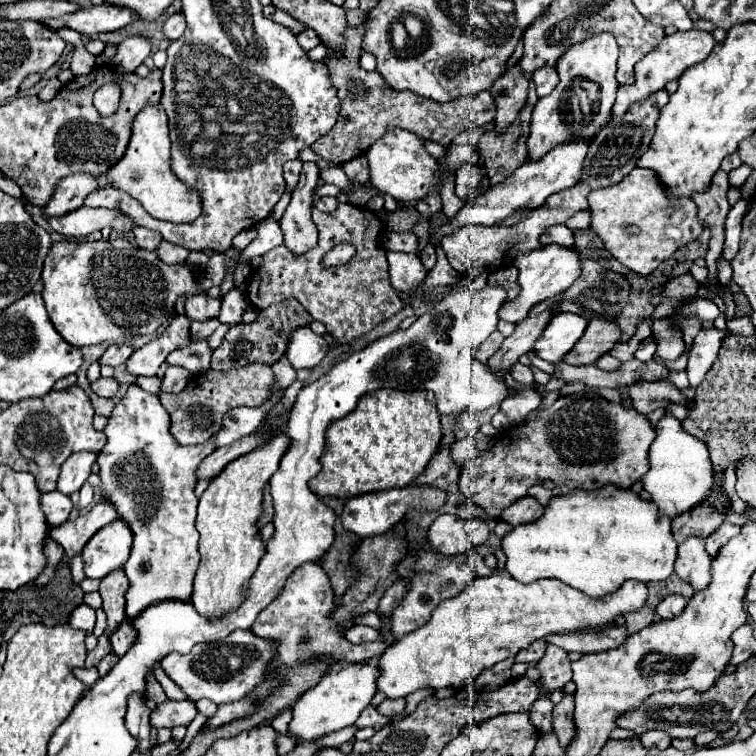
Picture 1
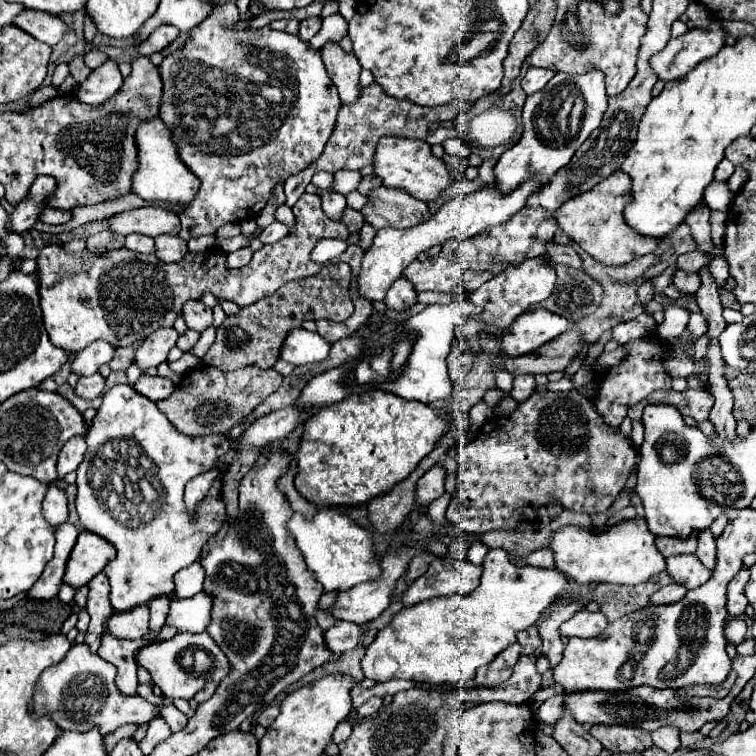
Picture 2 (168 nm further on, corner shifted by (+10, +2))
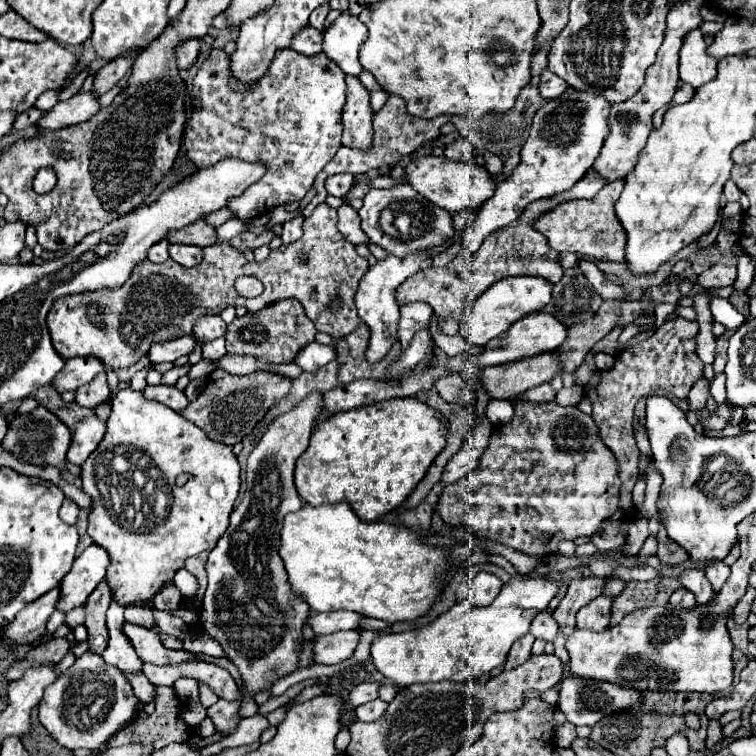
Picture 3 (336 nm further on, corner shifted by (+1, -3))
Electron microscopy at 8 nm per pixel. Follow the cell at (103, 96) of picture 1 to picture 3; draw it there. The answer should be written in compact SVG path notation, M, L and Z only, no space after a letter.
M94 91L76 93L72 99L60 101L58 105L54 105L38 121L38 125L46 127L46 129L60 129L60 127L68 127L68 125L74 125L74 123L88 121L98 111L100 111L100 99Z

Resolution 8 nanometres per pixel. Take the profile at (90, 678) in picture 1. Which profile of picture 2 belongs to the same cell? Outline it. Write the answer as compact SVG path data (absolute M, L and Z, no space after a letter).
M73 644L57 666L47 668L39 676L33 712L49 716L61 730L87 732L89 728L101 728L101 734L109 734L123 724L147 724L151 718L159 716L157 706L141 696L125 696L117 692L113 664L93 654L87 644Z

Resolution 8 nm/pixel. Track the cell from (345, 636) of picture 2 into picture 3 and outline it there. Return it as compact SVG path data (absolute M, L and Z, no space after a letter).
M338 631L330 635L318 635L314 643L314 663L336 665L346 661L360 641L360 631Z

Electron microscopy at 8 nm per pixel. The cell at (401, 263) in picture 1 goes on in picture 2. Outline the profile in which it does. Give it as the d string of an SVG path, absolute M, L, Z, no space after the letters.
M405 278L395 280L385 296L385 306L389 310L403 314L403 312L409 312L415 304L417 304L417 292L413 290L413 286Z

